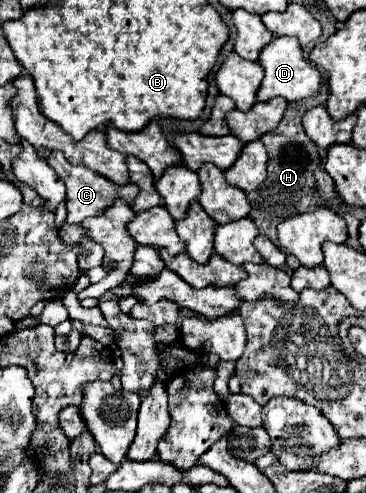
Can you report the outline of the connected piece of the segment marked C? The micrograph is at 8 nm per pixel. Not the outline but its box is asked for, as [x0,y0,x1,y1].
[44,152,138,224]

